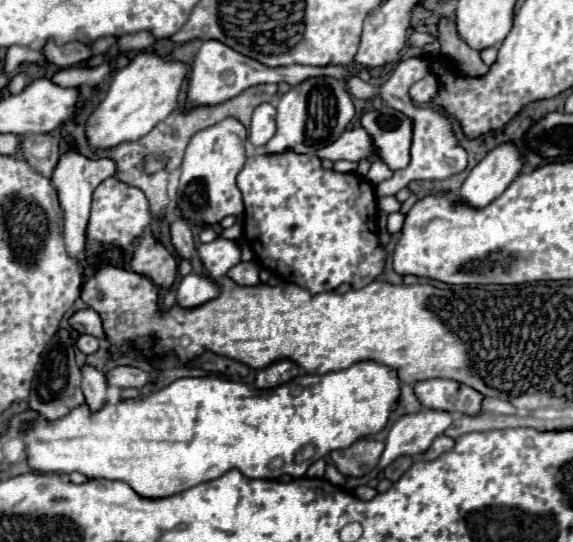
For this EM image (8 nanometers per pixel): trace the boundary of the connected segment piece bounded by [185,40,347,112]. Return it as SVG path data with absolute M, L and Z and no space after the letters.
M207 40L199 48L193 70L189 76L189 88L187 88L187 102L185 102L185 112L197 108L197 106L215 106L221 102L227 102L235 96L239 96L243 90L257 86L257 84L267 84L267 82L287 82L291 86L303 82L305 78L311 76L335 76L335 78L345 78L347 68L341 66L327 66L327 68L315 68L315 66L279 66L279 68L269 68L253 58L247 58L243 54L237 54L233 48L217 42L217 40Z

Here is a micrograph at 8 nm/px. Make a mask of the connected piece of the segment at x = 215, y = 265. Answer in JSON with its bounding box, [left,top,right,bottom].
[197,238,241,280]

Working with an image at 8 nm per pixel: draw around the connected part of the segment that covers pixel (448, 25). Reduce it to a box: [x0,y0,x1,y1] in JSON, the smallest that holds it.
[437,18,489,76]

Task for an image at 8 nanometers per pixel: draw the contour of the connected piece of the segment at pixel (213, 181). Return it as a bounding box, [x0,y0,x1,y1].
[177,118,247,226]

